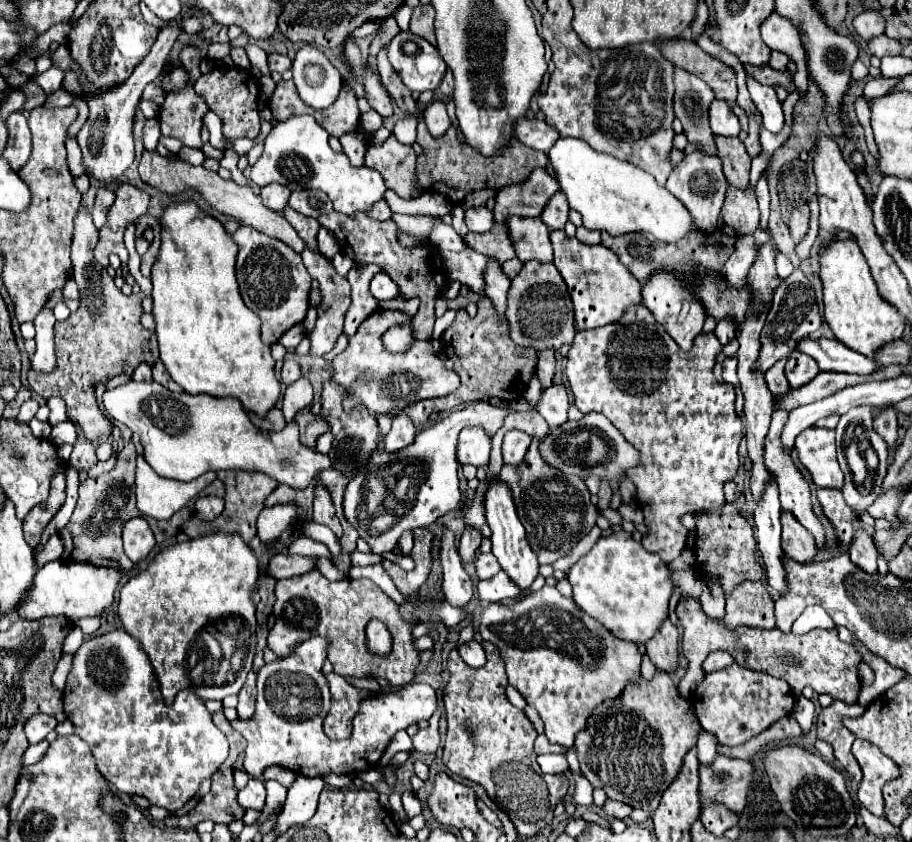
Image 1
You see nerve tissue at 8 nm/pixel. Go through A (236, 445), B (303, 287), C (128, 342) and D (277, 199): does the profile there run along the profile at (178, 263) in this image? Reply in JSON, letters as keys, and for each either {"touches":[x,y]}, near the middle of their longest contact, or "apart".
{"A":{"touches":[218,396]},"B":{"touches":[241,294]},"C":{"touches":[157,344]},"D":"apart"}

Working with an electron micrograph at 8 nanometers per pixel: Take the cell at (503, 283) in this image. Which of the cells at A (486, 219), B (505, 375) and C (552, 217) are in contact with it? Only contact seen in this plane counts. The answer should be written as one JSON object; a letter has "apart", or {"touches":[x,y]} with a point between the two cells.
{"A":"apart","B":{"touches":[494,307]},"C":"apart"}

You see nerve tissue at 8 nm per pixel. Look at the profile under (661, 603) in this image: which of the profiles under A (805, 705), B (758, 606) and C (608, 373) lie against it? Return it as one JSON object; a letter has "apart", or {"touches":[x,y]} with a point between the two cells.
{"A":"apart","B":"apart","C":{"touches":[654,553]}}

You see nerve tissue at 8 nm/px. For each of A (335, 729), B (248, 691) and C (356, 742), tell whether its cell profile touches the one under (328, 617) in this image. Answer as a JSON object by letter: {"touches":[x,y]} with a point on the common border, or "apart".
{"A":{"touches":[339,675]},"B":"apart","C":{"touches":[304,641]}}

